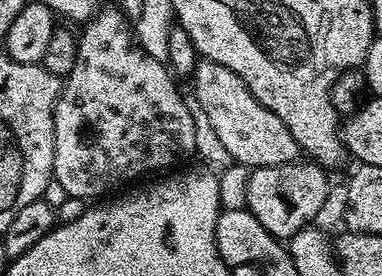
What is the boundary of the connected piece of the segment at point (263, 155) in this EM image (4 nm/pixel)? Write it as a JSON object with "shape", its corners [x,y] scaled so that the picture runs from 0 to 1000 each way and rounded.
{"shape":[[[521,214],[508,236],[503,344],[534,391],[545,431],[576,500],[579,525],[597,543],[605,583],[647,601],[654,616],[691,601],[767,594],[783,576],[785,540],[775,500],[754,486],[754,457],[691,388],[639,312],[618,268],[552,217]]]}

